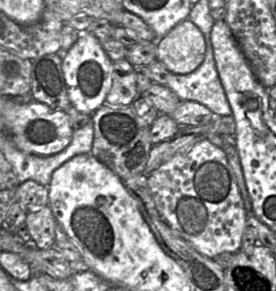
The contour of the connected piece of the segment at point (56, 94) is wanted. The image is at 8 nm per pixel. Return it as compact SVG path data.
M44 55L31 61L31 99L53 109L66 111L70 106L62 73L62 57Z

